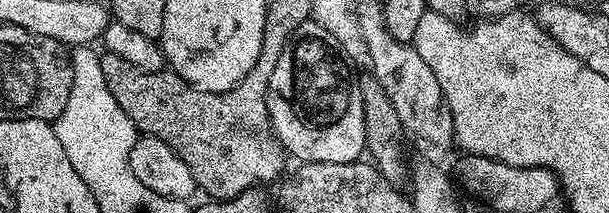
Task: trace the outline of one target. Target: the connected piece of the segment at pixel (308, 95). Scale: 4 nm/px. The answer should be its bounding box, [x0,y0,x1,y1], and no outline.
[267,21,366,163]

